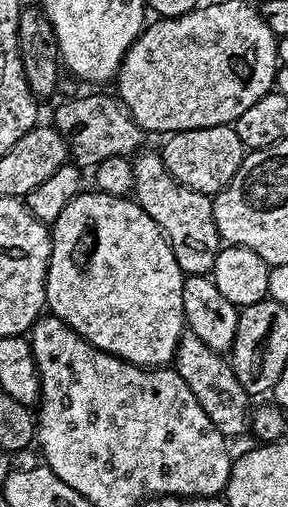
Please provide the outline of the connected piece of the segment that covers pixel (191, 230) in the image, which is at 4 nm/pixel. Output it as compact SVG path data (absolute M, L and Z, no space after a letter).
M138 153L132 159L132 193L135 195L137 205L141 206L143 212L147 212L147 216L151 216L151 220L155 220L157 227L165 233L165 239L169 242L182 274L208 275L215 264L215 256L223 245L215 228L213 198L177 182L164 166L160 153L145 153Z

